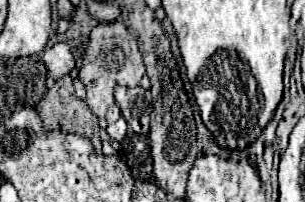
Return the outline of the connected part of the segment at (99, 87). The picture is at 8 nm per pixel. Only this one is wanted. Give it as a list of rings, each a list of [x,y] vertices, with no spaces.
[[[121,20],[103,22],[91,30],[87,54],[79,68],[79,78],[83,80],[85,90],[87,90],[85,102],[99,118],[103,118],[107,108],[115,104],[115,98],[113,98],[115,88],[117,86],[137,86],[143,74],[145,74],[145,66],[143,66],[143,58],[141,58],[137,40],[129,34],[129,30],[125,28],[125,24]]]

